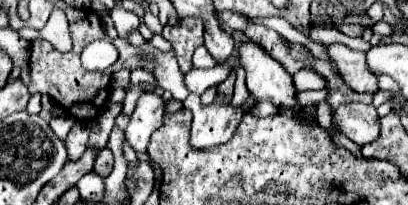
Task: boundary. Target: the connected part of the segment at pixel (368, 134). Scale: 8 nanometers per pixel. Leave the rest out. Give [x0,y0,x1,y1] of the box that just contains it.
[332,102,380,147]

